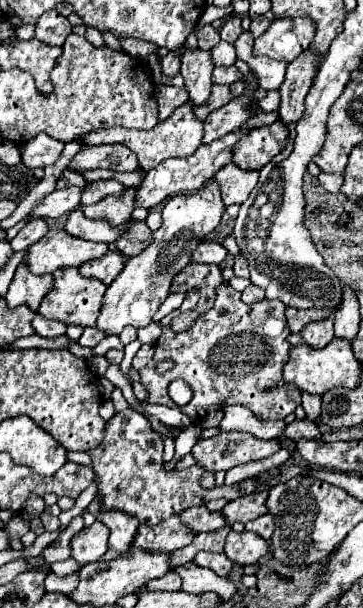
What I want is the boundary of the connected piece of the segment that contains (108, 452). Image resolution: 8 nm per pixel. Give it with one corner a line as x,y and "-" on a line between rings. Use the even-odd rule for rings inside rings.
133,408
121,410
107,422
103,442
91,450
89,456
95,478
99,480
97,492
102,497
101,510
119,510
131,514
147,526
155,526
155,522
163,522
163,518
171,518
171,514
205,504
211,498
232,501
243,496
237,485
205,490
201,486
201,476
205,474
203,466
193,464
182,471
165,470
161,436
151,428
149,420

